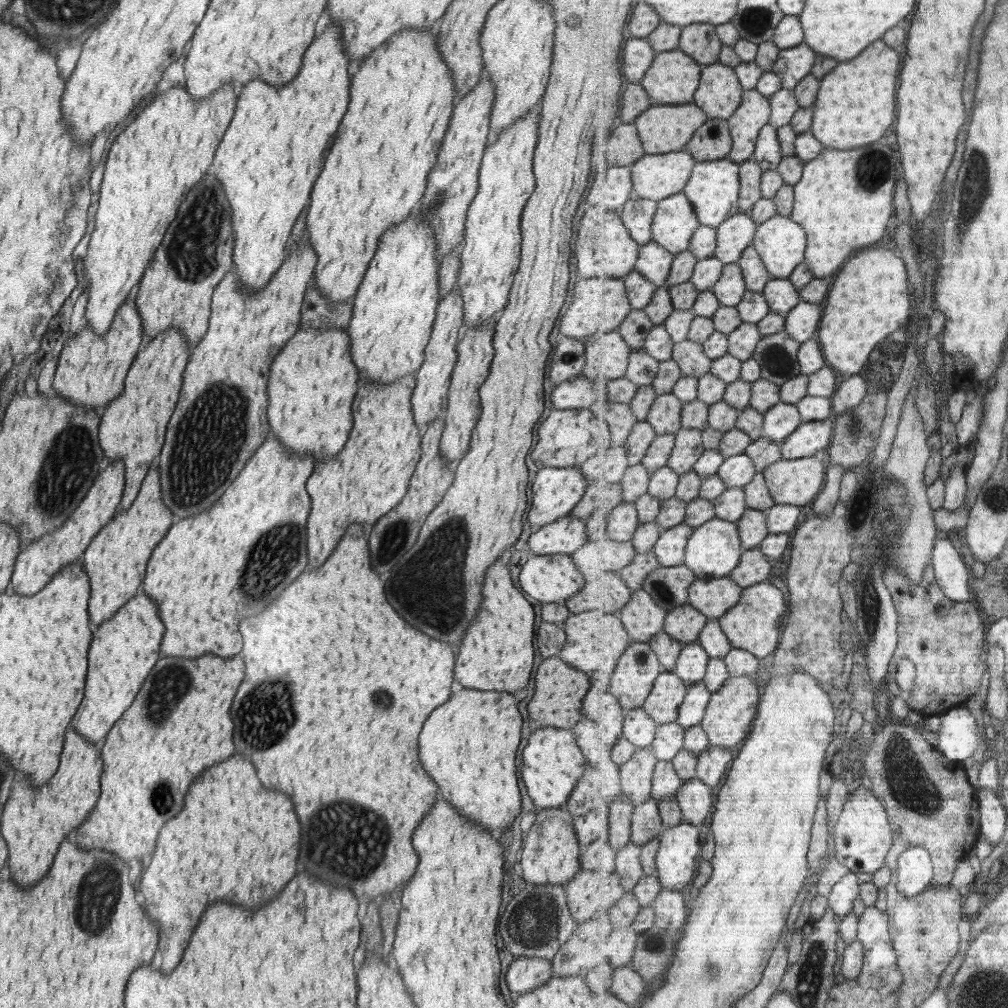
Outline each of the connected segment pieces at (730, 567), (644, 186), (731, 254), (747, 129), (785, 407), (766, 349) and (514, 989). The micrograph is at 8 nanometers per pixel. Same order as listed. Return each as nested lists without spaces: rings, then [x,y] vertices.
[[[718,517],[697,527],[687,549],[687,563],[698,573],[700,579],[728,577],[743,563],[748,551],[739,523]]]
[[[689,150],[648,153],[642,161],[630,166],[637,197],[661,201],[684,193],[699,162]]]
[[[740,212],[721,224],[716,257],[727,264],[739,263],[744,253],[755,244],[759,222],[750,213]]]
[[[749,89],[737,113],[729,119],[732,123],[735,147],[730,158],[740,164],[755,159],[759,138],[773,117],[771,97],[758,89]]]
[[[783,401],[771,408],[766,415],[766,437],[774,441],[785,442],[805,425],[800,407]]]
[[[787,330],[766,335],[755,354],[764,367],[764,379],[784,386],[805,374],[799,356],[802,345],[803,342],[796,340]]]
[[[514,957],[506,973],[509,990],[517,996],[550,981],[550,962],[548,958]]]

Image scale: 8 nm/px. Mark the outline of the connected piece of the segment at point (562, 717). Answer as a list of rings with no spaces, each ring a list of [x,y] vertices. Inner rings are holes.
[[[546,658],[536,670],[535,680],[535,693],[527,706],[532,727],[571,729],[583,715],[583,700],[591,685],[587,674],[566,666],[560,658]]]

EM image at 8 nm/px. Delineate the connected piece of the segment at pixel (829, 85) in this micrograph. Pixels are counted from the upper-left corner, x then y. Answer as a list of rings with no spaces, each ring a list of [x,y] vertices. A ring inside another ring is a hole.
[[[874,42],[870,50],[862,53],[854,60],[841,61],[840,66],[823,79],[819,94],[819,101],[815,105],[815,123],[813,133],[828,147],[840,150],[859,149],[872,142],[882,140],[890,126],[896,124],[898,112],[898,90],[900,90],[900,76],[902,76],[902,56],[896,48],[888,46],[886,42]]]

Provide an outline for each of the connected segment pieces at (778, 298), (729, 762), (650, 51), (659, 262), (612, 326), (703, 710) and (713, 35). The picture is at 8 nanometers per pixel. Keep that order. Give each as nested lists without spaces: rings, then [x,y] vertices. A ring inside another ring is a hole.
[[[791,278],[772,279],[764,293],[774,312],[788,314],[804,301],[799,286]]]
[[[712,745],[703,755],[699,756],[699,778],[706,784],[718,786],[724,782],[728,770],[734,768],[739,749]]]
[[[630,37],[625,43],[624,69],[629,82],[640,83],[657,61],[660,51],[648,38]]]
[[[654,240],[641,248],[641,260],[636,269],[652,282],[663,287],[669,284],[669,276],[672,274],[676,257],[677,254],[670,252],[665,246]]]
[[[574,277],[570,289],[572,302],[566,308],[560,320],[559,332],[561,337],[584,340],[593,334],[611,333],[618,331],[633,313],[635,306],[628,292],[628,285],[624,278],[618,277]]]
[[[705,681],[691,684],[687,701],[681,708],[679,723],[687,729],[695,725],[702,725],[707,717],[714,694]]]
[[[698,23],[684,27],[681,49],[707,66],[721,62],[725,45],[726,42],[719,35],[718,25]]]

